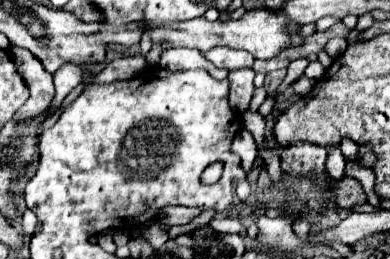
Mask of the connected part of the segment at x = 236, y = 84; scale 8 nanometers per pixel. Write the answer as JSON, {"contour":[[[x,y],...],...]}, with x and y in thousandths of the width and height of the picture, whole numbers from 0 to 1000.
{"contour":[[[644,263],[587,278],[587,317],[592,317],[587,402],[608,417],[608,432],[628,432],[628,417],[638,417],[649,371],[649,293],[654,278]]]}

